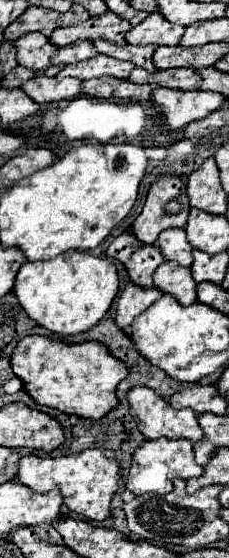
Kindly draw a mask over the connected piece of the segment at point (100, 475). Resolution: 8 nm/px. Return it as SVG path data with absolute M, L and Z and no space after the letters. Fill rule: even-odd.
M92 448L92 450L84 450L78 454L68 454L60 458L28 454L20 458L18 482L22 482L24 486L28 486L32 492L38 492L38 494L56 490L62 494L64 504L72 512L82 514L90 520L104 522L106 518L110 518L110 502L120 488L122 476L120 476L120 462L116 458L110 458L100 448Z

